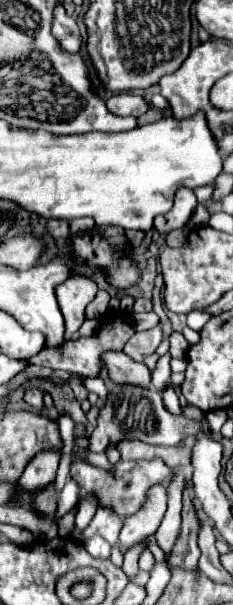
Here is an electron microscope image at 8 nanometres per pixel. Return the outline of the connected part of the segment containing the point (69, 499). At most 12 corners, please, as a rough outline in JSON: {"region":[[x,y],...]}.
{"region":[[73,476],[59,494],[57,518],[79,502],[79,486]]}

